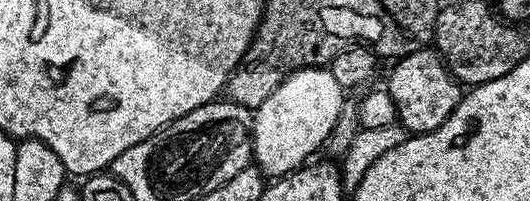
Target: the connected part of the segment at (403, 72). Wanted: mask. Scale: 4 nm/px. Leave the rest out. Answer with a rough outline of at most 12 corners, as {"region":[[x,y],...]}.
{"region":[[417,50],[391,66],[384,89],[397,125],[440,128],[464,87],[438,51]]}

